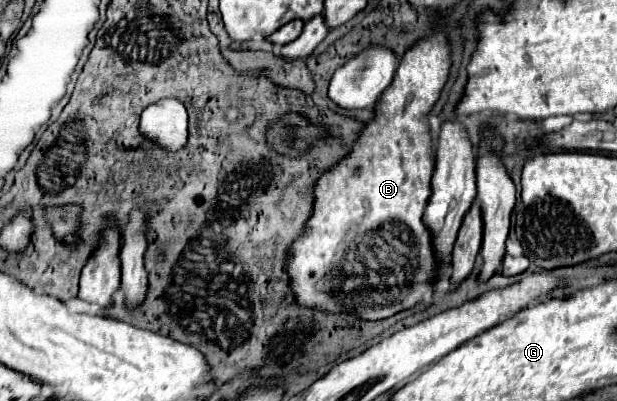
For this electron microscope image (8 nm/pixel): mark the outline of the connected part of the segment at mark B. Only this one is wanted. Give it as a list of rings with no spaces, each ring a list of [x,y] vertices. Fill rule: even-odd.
[[[433,35],[407,51],[393,83],[383,91],[375,105],[377,119],[361,133],[353,151],[315,185],[317,211],[307,223],[307,231],[293,243],[287,263],[297,301],[307,307],[319,307],[331,313],[353,313],[359,319],[387,319],[431,293],[435,259],[431,253],[431,235],[421,221],[425,203],[431,195],[431,137],[423,123],[431,105],[437,101],[449,73],[449,51],[445,35]]]

